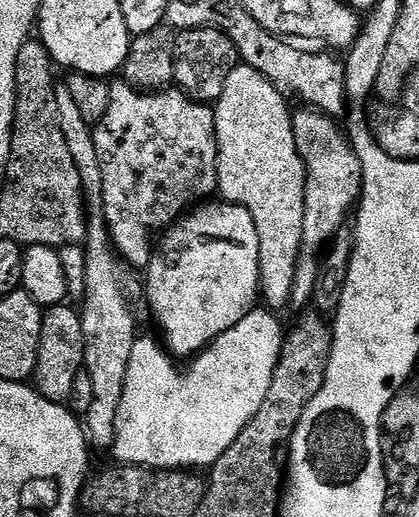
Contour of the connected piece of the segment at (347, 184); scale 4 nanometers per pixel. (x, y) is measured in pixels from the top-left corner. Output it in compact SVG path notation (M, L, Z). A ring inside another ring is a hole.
M317 110L295 111L294 137L302 161L306 163L306 189L304 190L304 230L302 245L296 262L296 278L292 278L289 307L306 310L311 307L316 288L316 274L320 257L328 245L346 226L346 215L355 211L362 192L360 161L345 131L335 117Z

